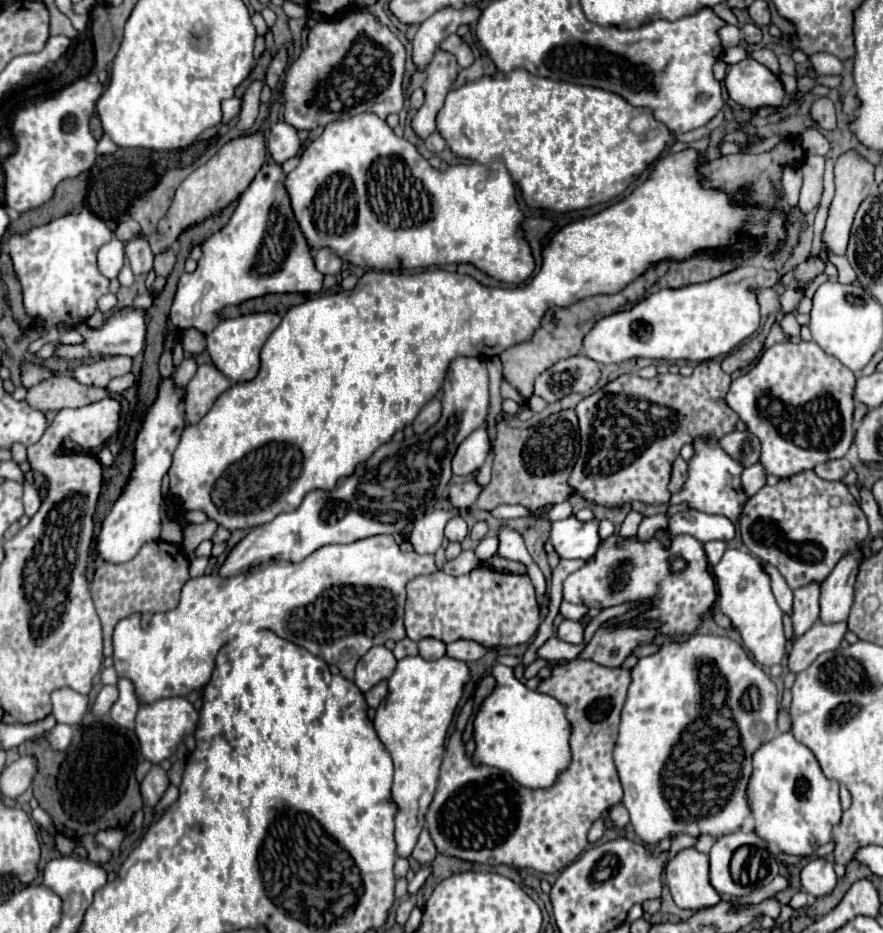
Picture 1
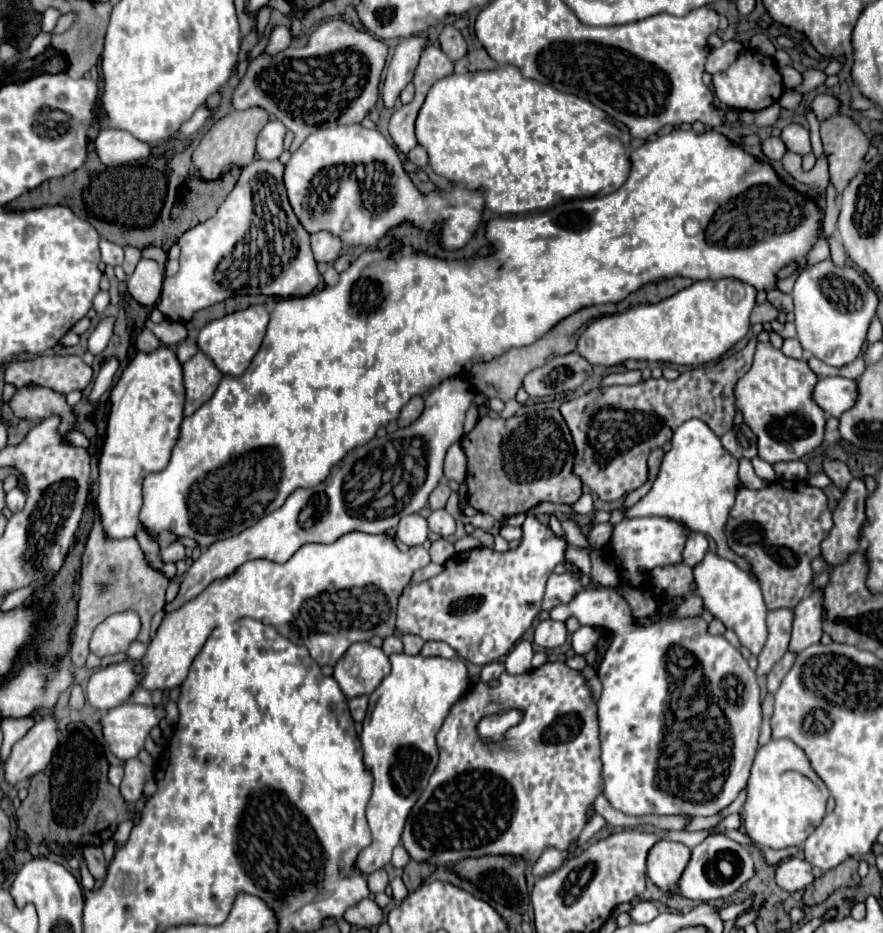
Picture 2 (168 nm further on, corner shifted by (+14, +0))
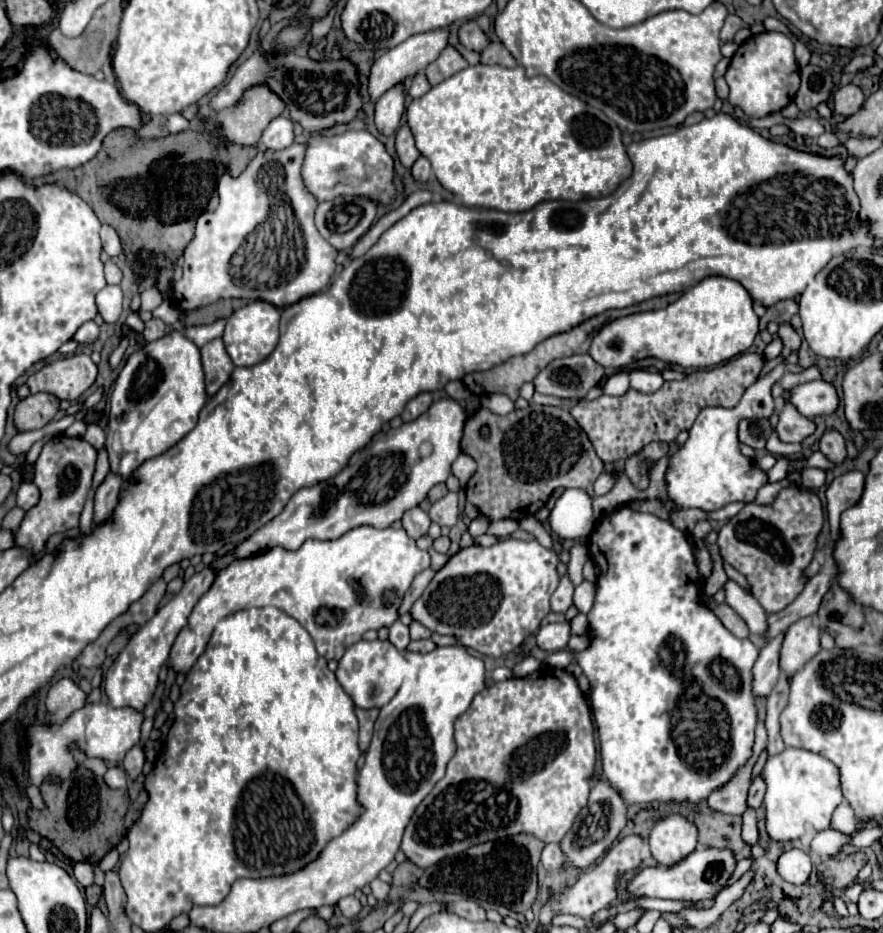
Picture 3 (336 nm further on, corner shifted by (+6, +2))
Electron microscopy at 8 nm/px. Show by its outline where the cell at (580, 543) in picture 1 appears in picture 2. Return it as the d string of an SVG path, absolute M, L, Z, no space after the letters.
M526 514L522 530L524 536L518 548L496 552L494 548L480 546L468 552L458 552L446 560L444 570L438 576L416 586L406 586L398 602L396 628L402 634L418 634L424 640L446 642L458 652L460 658L480 666L502 660L540 614L546 580L552 574L554 566L564 562L564 552L568 546L564 538L558 538L548 526L540 524L534 514Z

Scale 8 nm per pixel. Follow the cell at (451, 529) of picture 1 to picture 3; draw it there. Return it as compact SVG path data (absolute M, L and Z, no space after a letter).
M448 492L442 500L434 502L430 508L430 518L432 522L440 526L452 528L458 522L458 496L456 492Z

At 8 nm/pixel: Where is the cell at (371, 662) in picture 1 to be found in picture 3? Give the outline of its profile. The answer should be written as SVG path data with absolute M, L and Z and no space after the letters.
M360 640L360 642L352 644L346 650L346 654L340 658L336 678L342 684L342 688L348 692L348 696L354 700L356 706L382 708L390 702L390 698L398 690L398 678L402 672L402 664L404 664L404 654L398 652L388 640L386 642Z

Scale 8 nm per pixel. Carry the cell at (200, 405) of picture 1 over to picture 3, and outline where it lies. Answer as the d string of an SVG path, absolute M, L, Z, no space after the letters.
M216 338L208 344L204 344L200 348L200 352L202 352L204 374L206 374L206 394L212 398L220 390L220 386L224 386L224 382L228 382L228 378L234 370L234 364L224 350L222 338Z

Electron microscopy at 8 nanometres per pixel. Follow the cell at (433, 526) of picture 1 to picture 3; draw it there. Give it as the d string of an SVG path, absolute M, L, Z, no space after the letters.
M412 508L402 516L402 526L408 532L410 538L418 540L422 536L428 534L428 526L430 526L430 518L422 508Z

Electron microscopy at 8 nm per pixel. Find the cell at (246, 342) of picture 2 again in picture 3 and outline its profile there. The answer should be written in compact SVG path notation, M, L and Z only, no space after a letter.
M256 300L236 310L226 320L226 328L222 336L226 352L232 358L234 366L254 366L262 362L278 344L278 322L280 322L280 308L264 300Z

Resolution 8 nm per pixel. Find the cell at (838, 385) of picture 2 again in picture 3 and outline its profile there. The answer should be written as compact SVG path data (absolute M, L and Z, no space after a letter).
M814 380L806 384L798 384L792 388L790 402L804 414L804 416L824 416L836 412L840 398L836 388L830 382Z

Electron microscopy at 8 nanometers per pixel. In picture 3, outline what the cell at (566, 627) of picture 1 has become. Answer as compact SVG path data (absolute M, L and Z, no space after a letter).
M568 622L546 624L536 634L536 644L548 652L564 650L568 646L568 640L570 640L570 624Z

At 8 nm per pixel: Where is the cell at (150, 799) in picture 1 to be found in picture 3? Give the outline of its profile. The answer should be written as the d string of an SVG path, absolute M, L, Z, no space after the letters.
M134 746L126 758L124 758L124 770L126 774L132 778L132 780L138 780L142 776L142 768L144 768L144 762L146 762L146 756L144 756L144 750L140 746Z

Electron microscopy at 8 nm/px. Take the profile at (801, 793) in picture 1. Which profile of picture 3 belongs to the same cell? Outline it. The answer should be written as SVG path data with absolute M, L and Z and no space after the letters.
M786 748L768 758L762 778L766 782L766 832L776 842L788 842L804 836L808 828L826 830L832 812L842 802L838 768L820 754L802 748Z

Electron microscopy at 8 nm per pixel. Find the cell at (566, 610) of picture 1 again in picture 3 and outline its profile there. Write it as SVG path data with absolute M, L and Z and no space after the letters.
M628 504L618 506L612 514L606 514L596 530L590 534L588 544L592 560L598 564L600 576L596 582L596 600L590 616L590 628L592 628L592 640L590 646L576 654L578 664L582 666L584 674L590 680L592 694L590 702L594 708L594 718L598 726L598 738L600 738L600 758L604 768L604 778L610 782L610 786L624 798L626 806L630 804L646 804L646 802L690 802L698 804L706 800L714 790L726 786L734 774L752 758L754 748L754 730L758 722L756 712L756 696L752 690L752 666L758 658L758 648L748 638L736 638L732 632L728 632L722 622L716 618L716 614L698 604L698 568L694 562L694 552L688 536L674 528L670 522L660 520L658 516L634 512Z

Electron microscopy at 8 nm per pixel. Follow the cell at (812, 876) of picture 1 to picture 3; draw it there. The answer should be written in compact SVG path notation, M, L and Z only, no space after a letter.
M788 850L778 858L778 874L790 884L806 884L812 870L810 856L802 850Z

